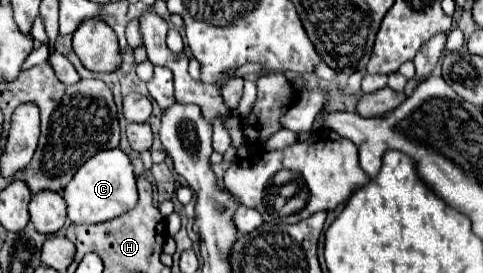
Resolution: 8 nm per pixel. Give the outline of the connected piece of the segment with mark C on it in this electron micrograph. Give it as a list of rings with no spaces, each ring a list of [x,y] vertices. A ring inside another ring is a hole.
[[[122,149],[100,151],[88,159],[64,189],[68,219],[72,223],[102,223],[130,211],[138,201],[136,175],[128,155]]]

